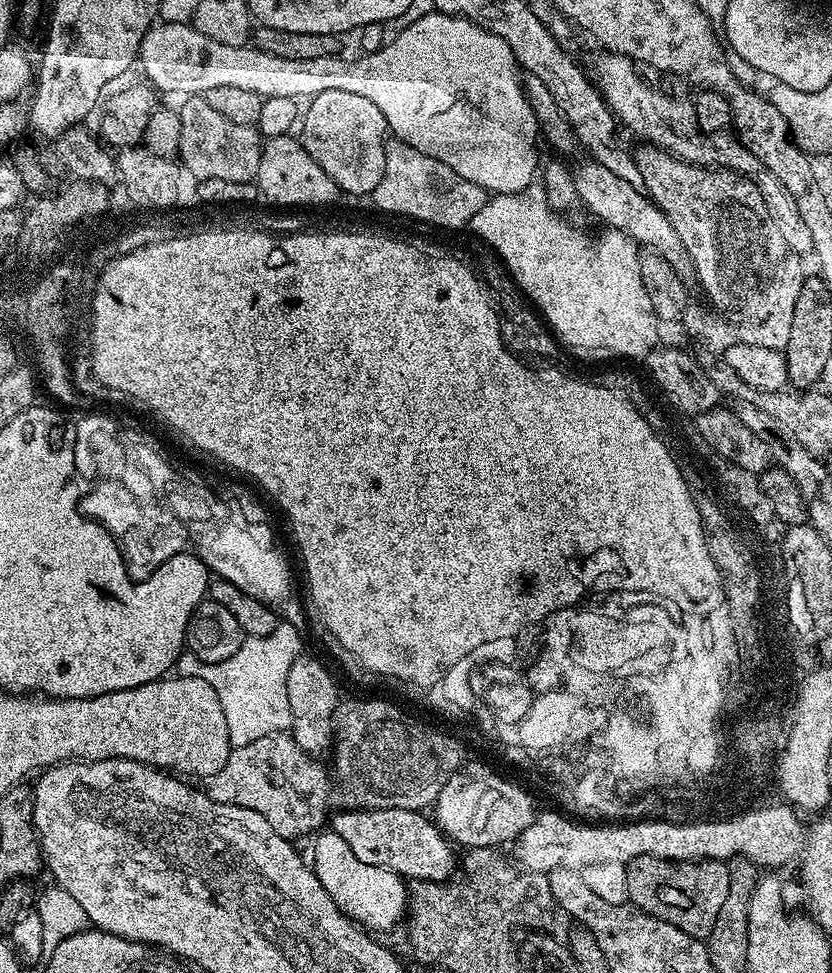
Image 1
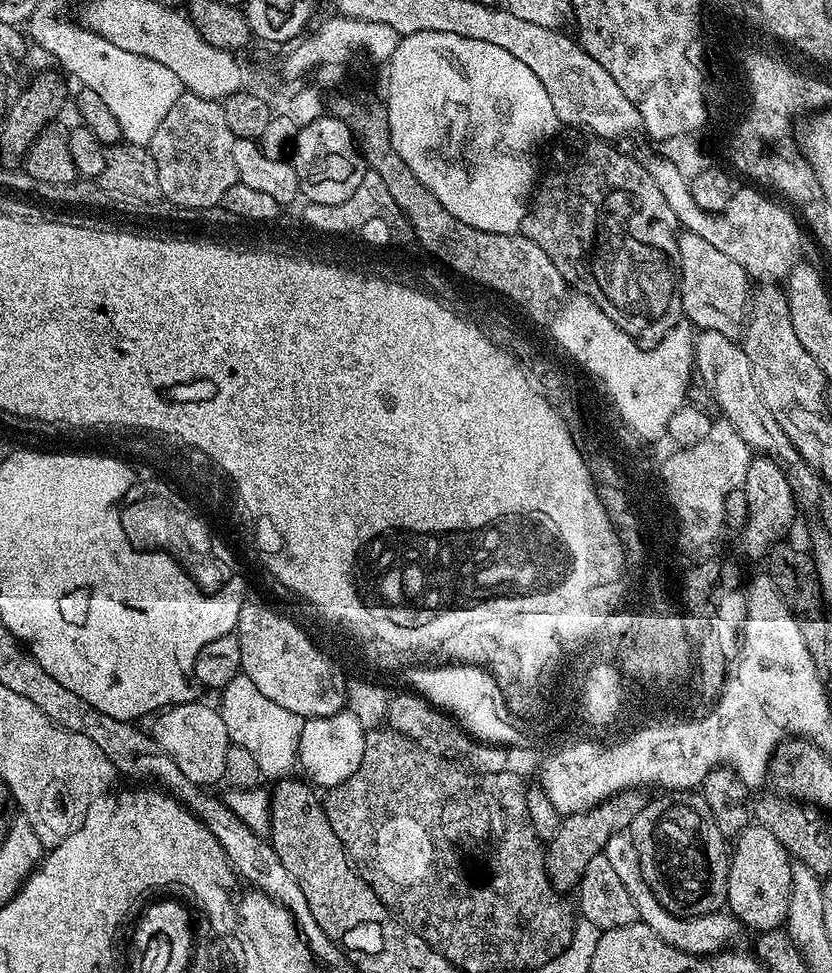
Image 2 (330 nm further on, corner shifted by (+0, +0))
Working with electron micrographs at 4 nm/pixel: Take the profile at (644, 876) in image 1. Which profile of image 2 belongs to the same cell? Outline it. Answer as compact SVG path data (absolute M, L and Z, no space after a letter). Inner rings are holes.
M672 790L660 794L657 800L649 799L644 808L632 819L627 835L638 850L638 862L642 866L642 878L654 890L658 902L675 916L701 916L721 911L728 903L728 858L729 845L706 806L706 798L696 790Z

